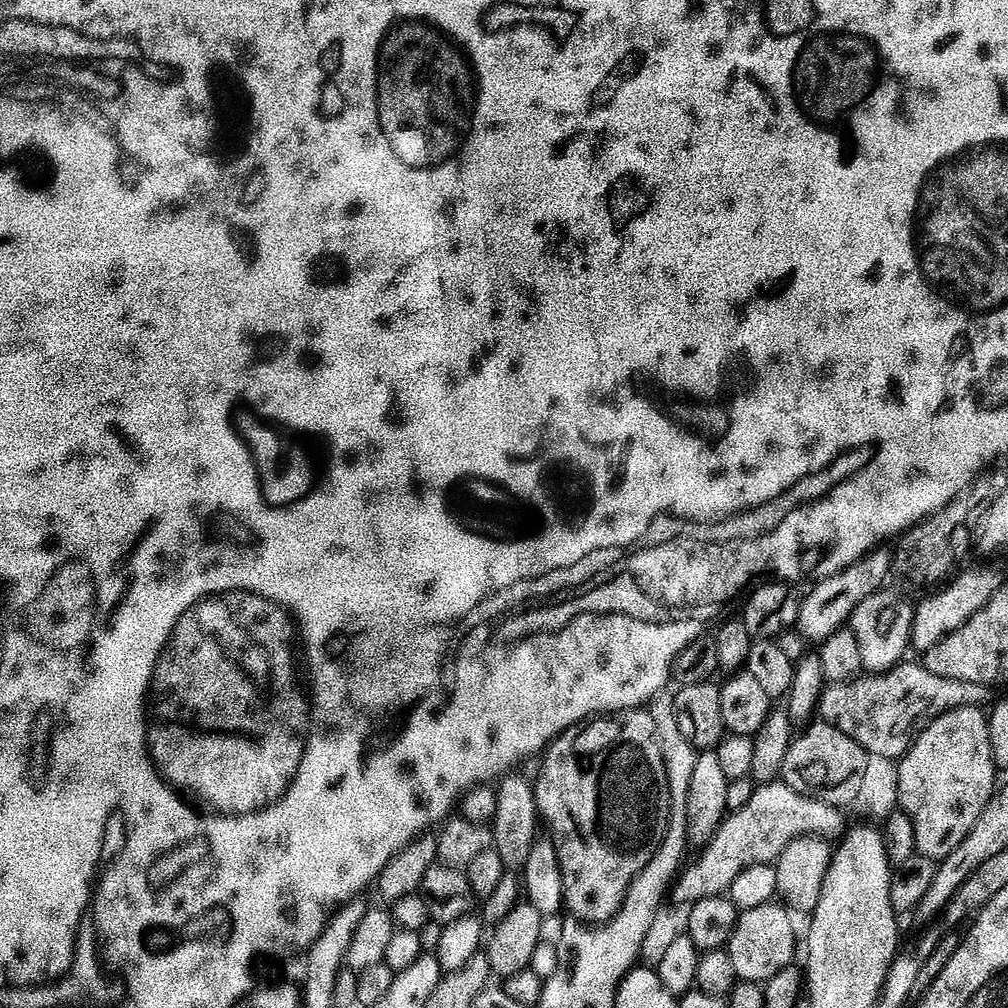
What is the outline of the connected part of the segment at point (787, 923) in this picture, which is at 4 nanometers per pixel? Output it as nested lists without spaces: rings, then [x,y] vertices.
[[[780,902],[741,912],[726,949],[737,981],[764,986],[778,974],[791,969],[792,959],[796,956],[796,924],[792,919],[793,913]]]

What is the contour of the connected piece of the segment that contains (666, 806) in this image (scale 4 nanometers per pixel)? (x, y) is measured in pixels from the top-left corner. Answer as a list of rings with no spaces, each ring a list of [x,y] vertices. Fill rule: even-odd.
[[[629,710],[609,715],[607,718],[593,719],[591,722],[585,723],[576,734],[577,736],[573,740],[570,738],[571,735],[568,734],[557,736],[547,749],[546,755],[543,757],[543,760],[545,759],[544,765],[540,768],[540,777],[534,780],[536,810],[542,817],[543,823],[545,820],[548,823],[549,830],[552,831],[550,843],[556,847],[556,853],[558,854],[567,911],[584,924],[597,926],[607,924],[609,920],[614,919],[619,914],[619,910],[627,898],[628,888],[632,885],[632,880],[654,858],[655,852],[659,850],[660,844],[663,843],[670,823],[668,815],[672,812],[672,784],[668,781],[668,764],[664,761],[664,752],[660,749],[660,740],[656,737],[656,720],[648,713],[648,710]]]

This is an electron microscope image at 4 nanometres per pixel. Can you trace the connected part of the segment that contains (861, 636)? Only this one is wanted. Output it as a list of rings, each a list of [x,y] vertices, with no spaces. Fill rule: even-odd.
[[[889,590],[875,592],[866,598],[854,610],[850,627],[858,638],[858,647],[862,653],[863,671],[868,674],[889,672],[905,663],[907,652],[910,652],[912,642],[912,623],[916,617],[913,601],[903,600]]]

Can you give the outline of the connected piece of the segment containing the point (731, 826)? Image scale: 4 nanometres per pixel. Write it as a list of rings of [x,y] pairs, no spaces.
[[[773,782],[759,785],[755,794],[750,798],[750,802],[746,802],[746,806],[742,806],[742,810],[731,813],[716,831],[716,835],[707,841],[705,848],[708,849],[701,854],[700,860],[694,861],[692,865],[689,863],[683,869],[682,875],[675,881],[674,894],[676,890],[676,896],[684,903],[684,906],[691,906],[702,898],[725,895],[731,889],[734,878],[738,878],[738,874],[742,874],[742,870],[759,864],[775,865],[776,861],[780,859],[782,850],[786,850],[786,846],[790,846],[792,840],[798,839],[799,836],[827,833],[827,828],[832,824],[832,815],[834,812],[829,805],[818,802],[809,796],[798,794],[786,783]]]

